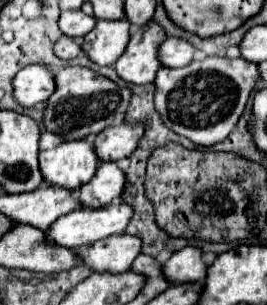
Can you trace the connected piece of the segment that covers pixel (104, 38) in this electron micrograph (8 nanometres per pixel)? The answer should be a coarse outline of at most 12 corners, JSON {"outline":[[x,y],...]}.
{"outline":[[99,19],[83,51],[113,65],[129,43],[131,23]]}

